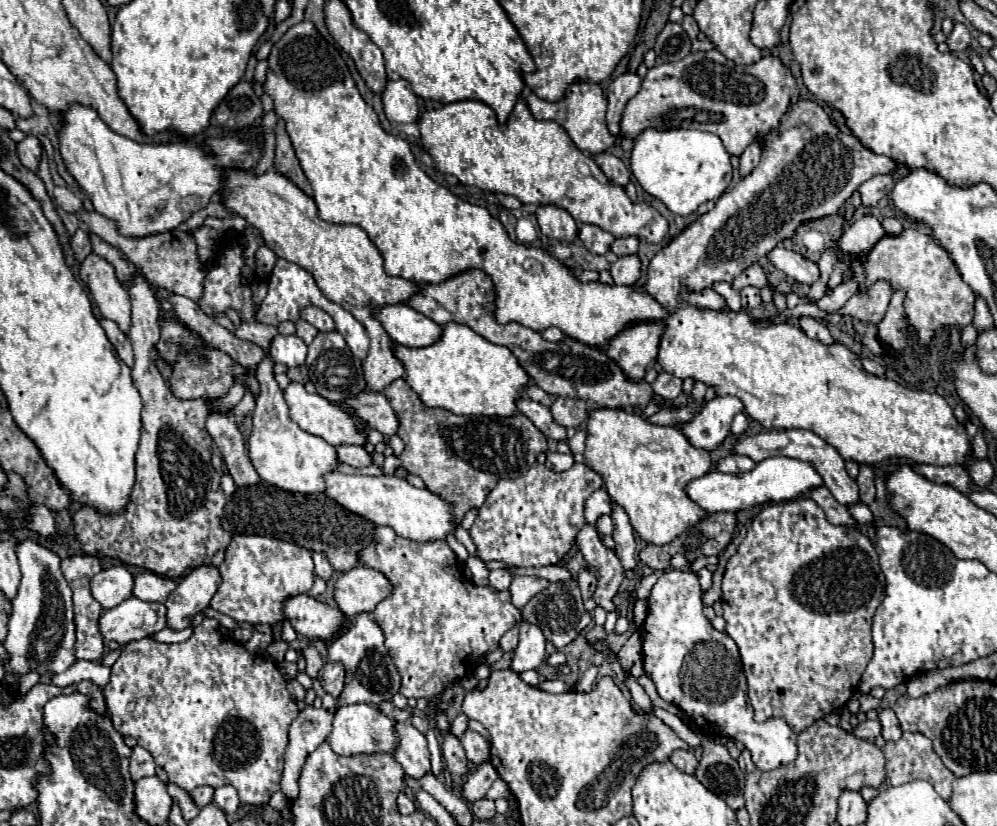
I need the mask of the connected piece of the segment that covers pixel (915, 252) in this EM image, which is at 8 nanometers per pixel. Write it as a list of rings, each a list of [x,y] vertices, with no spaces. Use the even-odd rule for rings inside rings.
[[[904,230],[900,236],[884,236],[872,252],[866,256],[866,280],[860,288],[866,288],[874,280],[884,278],[892,284],[894,290],[904,288],[904,312],[908,314],[910,322],[916,326],[920,340],[924,344],[930,342],[934,332],[940,326],[960,326],[972,322],[974,316],[974,292],[970,286],[960,278],[952,258],[944,248],[940,248],[934,238],[918,232],[918,230]]]

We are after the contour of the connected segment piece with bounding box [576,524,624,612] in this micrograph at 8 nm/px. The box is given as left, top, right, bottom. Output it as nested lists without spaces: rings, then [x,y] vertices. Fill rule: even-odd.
[[[586,524],[578,532],[576,544],[584,554],[588,566],[598,570],[598,588],[594,592],[596,604],[602,606],[606,612],[616,612],[616,604],[612,598],[616,596],[620,582],[624,578],[624,568],[620,566],[618,556],[602,544],[598,530],[590,524]]]

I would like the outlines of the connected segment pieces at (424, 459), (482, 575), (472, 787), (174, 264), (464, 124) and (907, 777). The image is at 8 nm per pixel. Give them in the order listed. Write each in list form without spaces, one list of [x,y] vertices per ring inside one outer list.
[[[402,378],[394,380],[384,390],[384,396],[388,396],[400,422],[398,436],[404,442],[404,452],[398,458],[402,466],[410,474],[420,476],[430,492],[444,496],[444,500],[452,500],[452,514],[458,524],[472,508],[482,506],[486,494],[502,476],[524,476],[538,454],[548,450],[544,434],[524,414],[484,418],[456,416],[442,408],[426,408]]]
[[[470,554],[470,556],[468,556],[466,568],[468,568],[468,572],[472,574],[472,582],[474,582],[474,584],[478,584],[478,586],[488,586],[488,568],[486,568],[486,564],[484,564],[476,554]]]
[[[490,762],[482,764],[476,772],[468,774],[468,780],[464,784],[464,798],[468,802],[476,802],[480,798],[486,796],[486,790],[492,786],[492,782],[498,778],[498,772],[494,770],[494,766]]]
[[[78,210],[78,218],[86,222],[88,230],[98,234],[102,240],[110,242],[112,246],[120,248],[128,260],[132,260],[142,274],[150,280],[150,284],[154,286],[162,286],[168,288],[180,296],[186,296],[190,300],[198,300],[202,294],[202,280],[204,280],[204,268],[198,262],[196,256],[196,240],[190,232],[166,232],[166,234],[156,234],[156,236],[148,236],[148,238],[124,238],[118,234],[116,224],[108,218],[104,218],[98,212],[84,212]]]
[[[524,98],[518,100],[518,104],[510,112],[508,122],[504,126],[498,124],[496,114],[490,106],[478,100],[462,100],[462,102],[440,106],[436,110],[426,110],[418,118],[418,128],[420,128],[420,142],[424,148],[428,148],[430,156],[436,162],[436,168],[458,180],[460,180],[460,162],[500,162],[502,166],[510,166],[510,168],[498,166],[494,170],[476,170],[476,188],[480,190],[510,194],[510,196],[516,196],[522,204],[536,204],[536,206],[554,204],[558,208],[568,210],[576,222],[600,226],[602,230],[614,234],[616,238],[636,236],[656,244],[656,242],[662,242],[662,238],[668,232],[668,222],[664,216],[660,216],[656,208],[642,202],[630,202],[624,188],[612,186],[608,178],[602,174],[602,170],[596,166],[596,162],[584,152],[580,152],[556,122],[534,120]]]
[[[904,732],[900,740],[896,742],[886,742],[884,746],[884,754],[886,754],[886,786],[900,786],[912,780],[926,780],[934,786],[934,790],[948,800],[952,794],[952,782],[954,782],[954,774],[942,764],[942,760],[938,758],[938,754],[932,748],[932,740],[926,738],[924,734],[918,732]]]

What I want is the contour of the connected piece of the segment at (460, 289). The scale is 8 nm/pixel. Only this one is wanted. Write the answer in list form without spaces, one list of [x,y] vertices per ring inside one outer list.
[[[468,270],[440,284],[418,284],[418,292],[412,294],[406,304],[416,312],[428,316],[436,324],[444,326],[448,322],[458,322],[472,328],[476,334],[486,338],[492,344],[506,346],[520,362],[520,366],[528,372],[528,376],[548,394],[552,396],[568,396],[590,400],[602,408],[646,408],[650,404],[650,396],[654,396],[648,382],[630,382],[622,370],[606,356],[604,348],[590,348],[572,338],[564,338],[560,342],[546,342],[538,332],[524,328],[520,324],[498,324],[494,320],[494,292],[492,280],[480,270]]]

